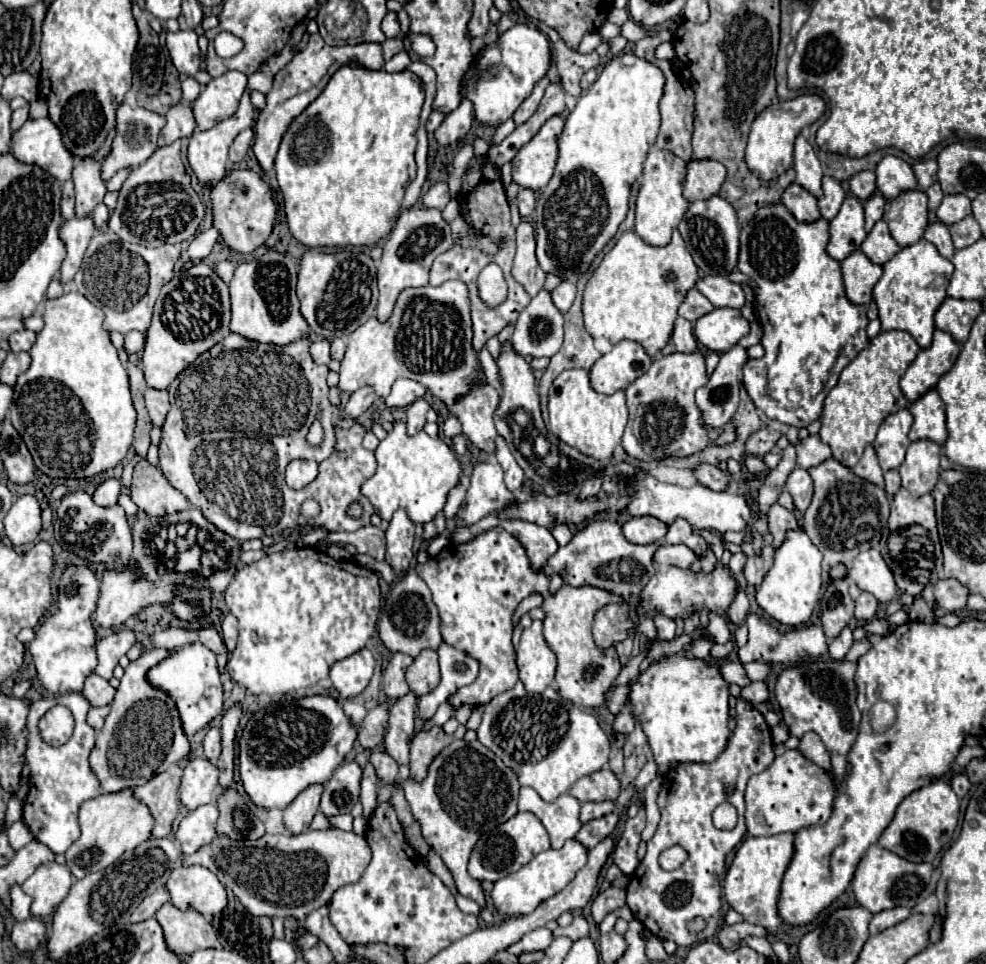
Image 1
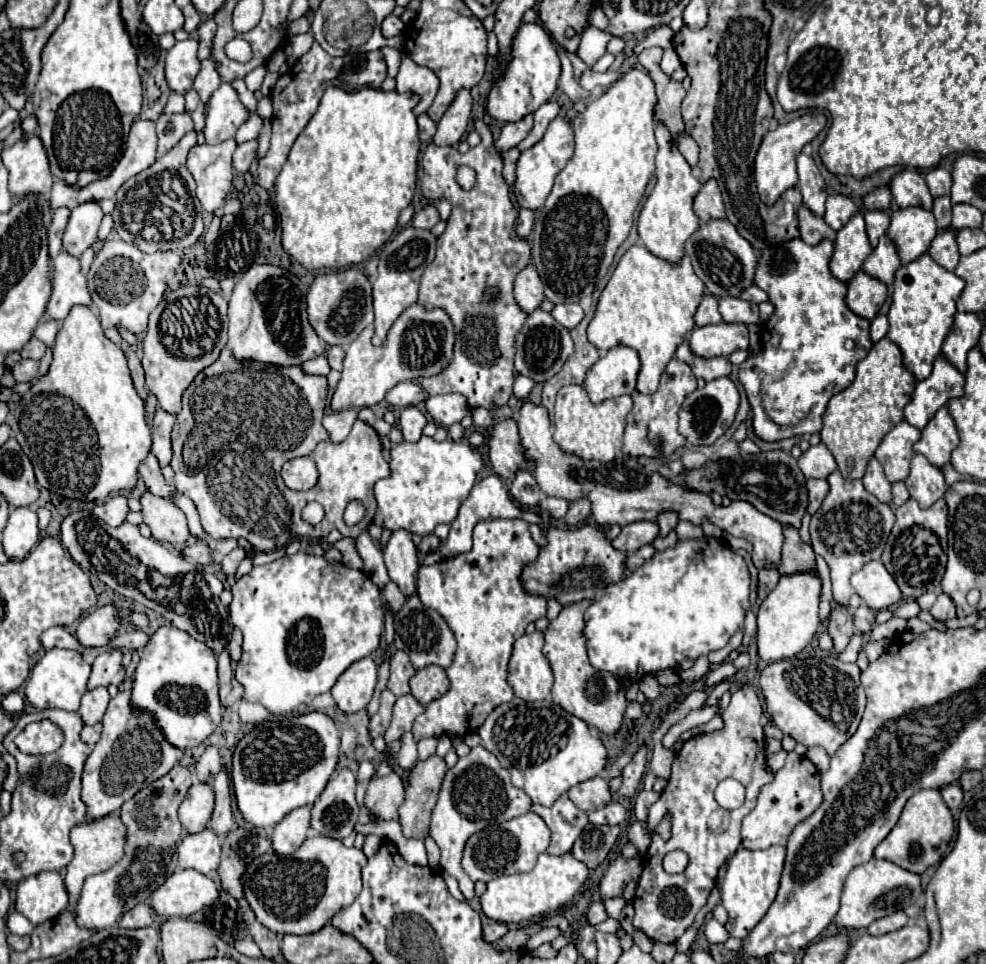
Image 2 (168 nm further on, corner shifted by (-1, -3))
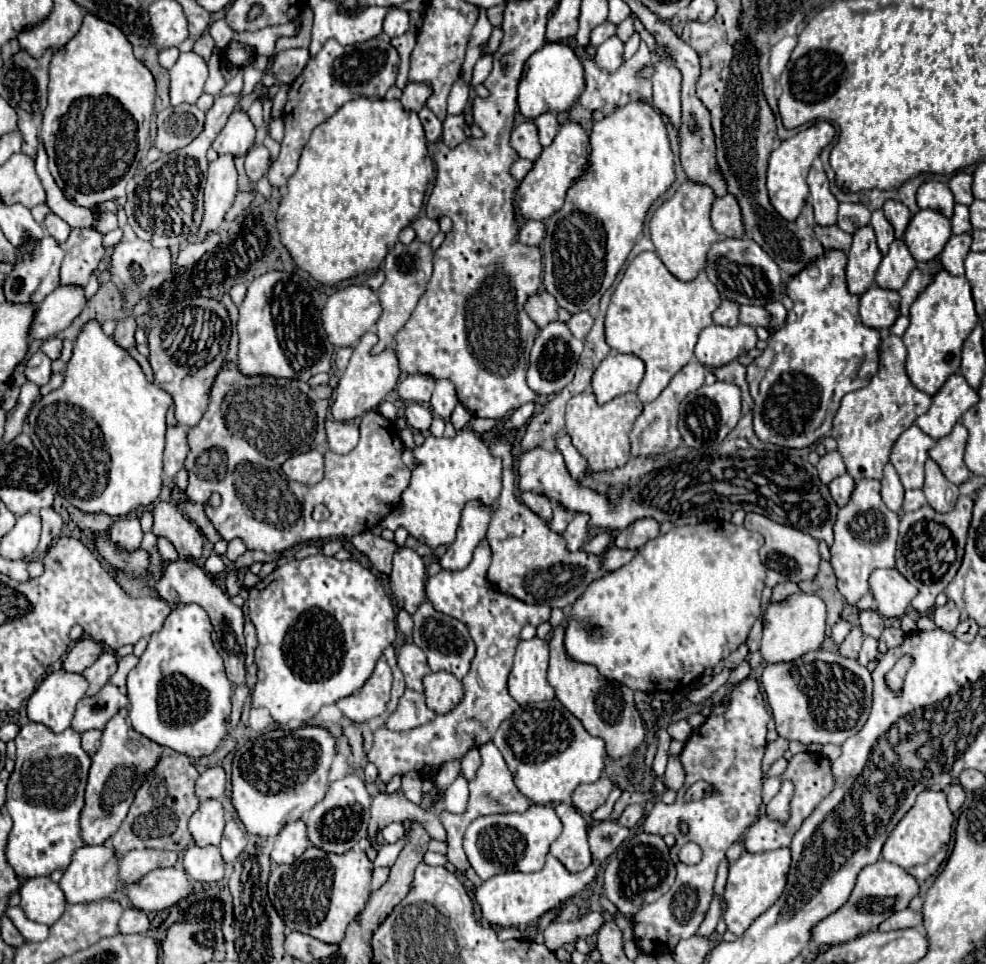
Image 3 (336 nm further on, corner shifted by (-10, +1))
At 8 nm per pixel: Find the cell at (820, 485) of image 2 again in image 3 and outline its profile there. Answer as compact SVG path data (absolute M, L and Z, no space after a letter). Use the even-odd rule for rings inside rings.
M841 475L841 477L837 477L835 481L829 483L829 489L831 489L831 495L833 495L835 503L839 507L843 507L851 499L851 493L855 489L855 479L851 475Z

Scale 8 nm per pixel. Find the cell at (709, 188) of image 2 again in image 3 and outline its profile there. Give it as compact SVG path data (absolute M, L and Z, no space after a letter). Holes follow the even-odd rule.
M725 195L715 199L711 209L713 229L723 237L743 237L743 219L739 203L733 195Z

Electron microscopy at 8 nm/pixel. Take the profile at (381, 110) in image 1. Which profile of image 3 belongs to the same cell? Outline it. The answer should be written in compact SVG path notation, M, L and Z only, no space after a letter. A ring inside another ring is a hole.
M359 97L359 99L353 99L349 103L345 103L331 119L327 119L327 123L319 125L313 133L311 133L311 139L309 143L305 145L303 149L303 155L299 159L299 167L297 171L291 175L289 183L287 183L287 195L281 199L281 205L279 205L279 211L277 211L277 229L279 229L279 237L281 237L281 243L283 247L291 253L291 259L295 261L295 265L303 271L307 271L315 281L323 283L323 285L329 285L329 287L335 287L339 285L341 281L347 281L347 279L353 279L361 273L367 273L367 271L377 271L381 265L383 265L383 259L387 255L387 251L393 249L393 245L397 243L399 239L399 233L403 227L407 227L421 211L421 205L423 205L423 199L425 199L425 191L427 191L427 185L433 177L433 171L435 171L435 165L433 161L429 159L429 151L427 151L427 141L425 141L425 133L423 133L423 127L421 127L421 121L417 117L417 113L413 111L405 111L401 107L399 101L385 101L385 99L369 99L369 97Z

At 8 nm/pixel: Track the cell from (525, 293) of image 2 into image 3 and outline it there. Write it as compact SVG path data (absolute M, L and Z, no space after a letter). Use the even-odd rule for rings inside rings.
M539 289L537 295L529 297L527 305L525 305L529 317L535 321L535 325L541 329L543 325L549 325L551 321L557 319L557 301L551 293L547 293L545 289Z

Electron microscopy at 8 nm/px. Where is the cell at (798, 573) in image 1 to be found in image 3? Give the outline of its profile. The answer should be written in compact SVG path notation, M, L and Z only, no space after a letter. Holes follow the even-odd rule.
M791 595L785 603L771 603L763 613L763 641L761 641L761 655L767 663L787 663L803 657L809 651L817 651L825 639L825 603L817 595Z

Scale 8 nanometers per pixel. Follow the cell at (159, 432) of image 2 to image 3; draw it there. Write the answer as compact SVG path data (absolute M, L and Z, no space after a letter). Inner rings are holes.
M183 425L167 427L167 445L165 445L165 459L163 459L163 475L167 481L175 479L175 475L185 467L187 453L189 453L187 429Z

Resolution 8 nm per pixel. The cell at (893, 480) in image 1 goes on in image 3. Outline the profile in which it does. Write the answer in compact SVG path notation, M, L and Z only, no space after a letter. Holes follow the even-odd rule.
M919 489L905 491L905 501L903 501L903 511L915 511L925 505L925 495Z

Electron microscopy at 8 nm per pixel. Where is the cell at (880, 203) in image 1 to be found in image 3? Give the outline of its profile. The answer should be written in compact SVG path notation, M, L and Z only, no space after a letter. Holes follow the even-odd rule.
M879 209L879 211L873 211L871 227L873 227L875 235L877 235L877 247L879 247L879 251L881 251L883 255L887 255L887 249L889 249L889 245L891 245L891 241L893 241L895 237L893 237L893 227L891 227L891 223L885 219L885 215L883 215L881 209Z

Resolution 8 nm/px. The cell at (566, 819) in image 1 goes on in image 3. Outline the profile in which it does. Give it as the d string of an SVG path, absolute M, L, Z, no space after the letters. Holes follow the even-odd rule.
M559 803L555 813L563 823L563 831L553 841L551 855L555 855L569 873L579 873L593 863L587 843L587 821L571 803Z

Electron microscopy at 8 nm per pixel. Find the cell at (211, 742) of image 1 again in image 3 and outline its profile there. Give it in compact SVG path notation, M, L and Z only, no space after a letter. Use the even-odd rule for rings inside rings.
M211 767L203 771L195 785L195 795L203 799L221 799L225 793L225 771L221 767Z

